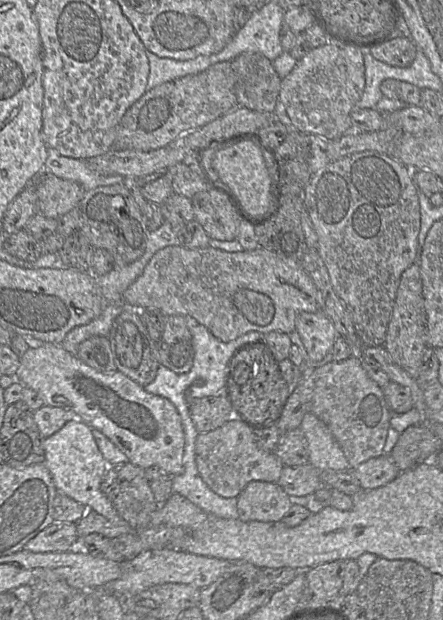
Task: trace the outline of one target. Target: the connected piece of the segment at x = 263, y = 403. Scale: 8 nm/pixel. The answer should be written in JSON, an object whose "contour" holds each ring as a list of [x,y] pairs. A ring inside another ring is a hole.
{"contour":[[[265,343],[241,348],[228,366],[225,394],[232,408],[240,413],[244,421],[257,427],[276,423],[289,396],[289,390],[278,368],[278,362]]]}

